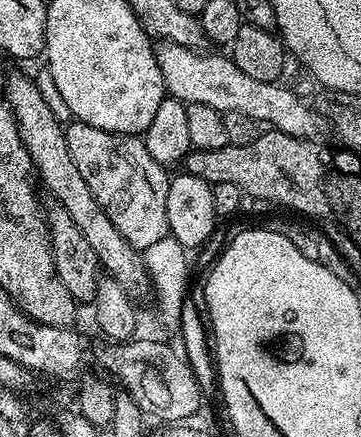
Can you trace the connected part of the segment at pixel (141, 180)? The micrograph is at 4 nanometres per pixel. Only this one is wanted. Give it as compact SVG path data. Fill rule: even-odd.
M77 119L65 126L68 139L68 152L72 154L72 163L84 175L96 203L108 211L108 219L116 223L120 235L128 239L140 251L160 243L169 234L168 227L168 187L170 177L167 170L152 155L148 155L145 140L138 135L109 133L100 131Z

